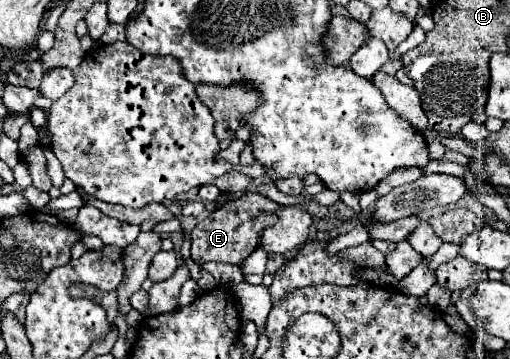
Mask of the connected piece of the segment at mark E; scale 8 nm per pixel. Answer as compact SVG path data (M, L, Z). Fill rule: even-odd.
M245 193L243 197L235 201L227 201L223 207L215 209L205 221L201 221L193 231L191 231L191 257L197 265L205 265L207 261L221 261L221 263L231 263L237 265L241 263L249 253L253 253L259 245L259 237L263 229L271 227L277 223L277 211L281 205L259 195L259 193Z

